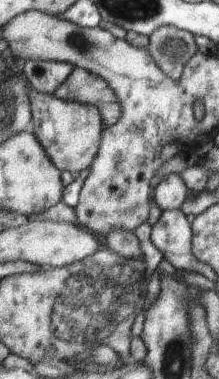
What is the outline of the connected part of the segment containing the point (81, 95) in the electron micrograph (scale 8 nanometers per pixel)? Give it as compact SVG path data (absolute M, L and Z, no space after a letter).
M82 68L72 73L53 91L52 96L64 101L93 105L103 118L103 125L109 127L119 120L118 97L103 78Z

